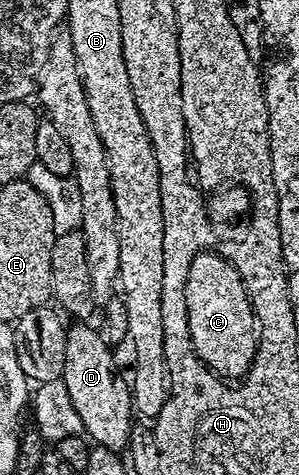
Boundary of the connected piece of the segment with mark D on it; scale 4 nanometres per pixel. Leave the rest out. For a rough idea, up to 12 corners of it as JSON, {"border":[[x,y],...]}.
{"border":[[71,324],[62,378],[95,446],[120,453],[129,380],[96,327]]}

